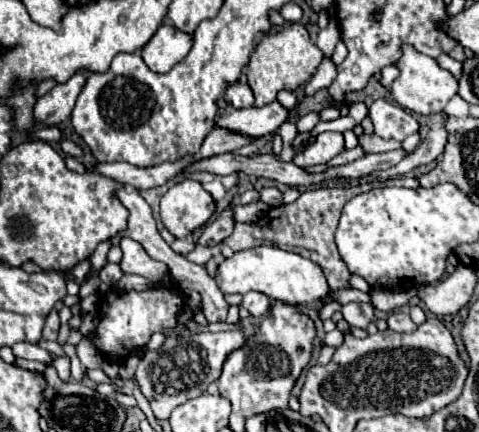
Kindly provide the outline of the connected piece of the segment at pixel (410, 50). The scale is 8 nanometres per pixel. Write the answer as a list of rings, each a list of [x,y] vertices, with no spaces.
[[[413,46],[403,48],[403,56],[401,56],[401,60],[395,62],[395,66],[401,70],[401,74],[393,82],[391,94],[393,94],[393,98],[395,98],[395,102],[399,106],[403,106],[403,108],[407,108],[411,112],[417,112],[417,114],[443,112],[447,102],[457,94],[457,80],[453,78],[453,74],[439,68],[435,58],[417,52]]]

